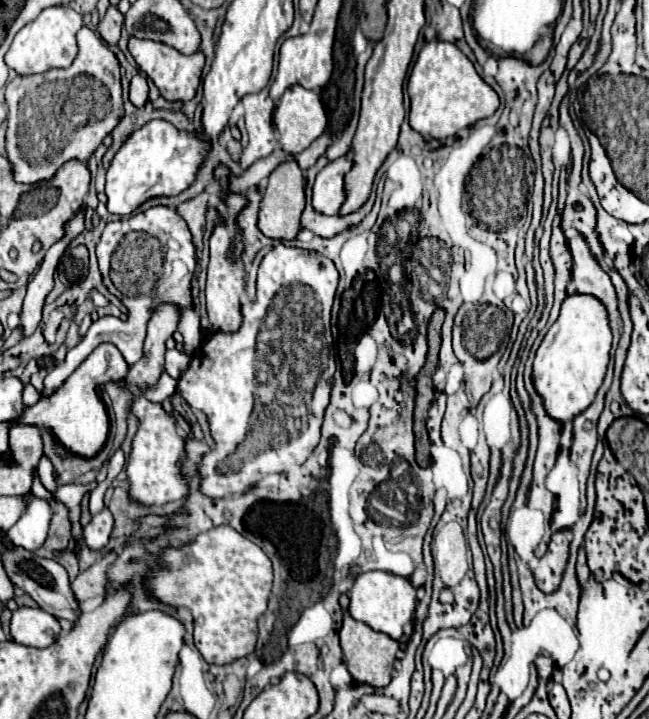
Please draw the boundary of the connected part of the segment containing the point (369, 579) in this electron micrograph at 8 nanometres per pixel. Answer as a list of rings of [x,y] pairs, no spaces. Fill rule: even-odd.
[[[366,571],[354,579],[354,587],[350,589],[348,611],[356,621],[366,623],[374,631],[386,633],[392,639],[400,639],[404,623],[414,617],[414,609],[416,609],[416,589],[410,585],[406,577],[396,577],[386,571]]]

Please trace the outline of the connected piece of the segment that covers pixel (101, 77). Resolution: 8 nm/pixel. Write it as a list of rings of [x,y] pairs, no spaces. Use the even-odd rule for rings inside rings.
[[[82,27],[80,31],[78,31],[78,47],[80,47],[80,51],[78,51],[78,57],[74,59],[74,63],[67,68],[60,69],[51,69],[46,73],[28,75],[28,77],[22,77],[22,75],[18,75],[14,81],[10,81],[8,85],[6,85],[6,103],[8,103],[8,135],[6,135],[6,149],[8,149],[8,159],[12,161],[12,167],[14,167],[14,179],[18,181],[18,183],[38,183],[38,181],[44,181],[44,179],[50,179],[56,171],[58,171],[58,167],[62,165],[62,163],[66,163],[66,161],[70,161],[70,159],[80,159],[80,161],[88,161],[88,157],[94,153],[94,149],[102,143],[102,139],[118,125],[118,121],[122,119],[122,115],[124,115],[124,105],[122,105],[122,89],[120,89],[120,65],[118,65],[118,59],[116,59],[116,55],[102,43],[102,39],[92,31],[92,29],[88,29],[88,27]],[[80,73],[84,73],[84,85],[80,87],[80,81],[76,81],[76,75],[78,75],[78,79],[80,79]],[[78,93],[82,93],[82,105],[80,105],[80,101],[76,101],[76,95]]]

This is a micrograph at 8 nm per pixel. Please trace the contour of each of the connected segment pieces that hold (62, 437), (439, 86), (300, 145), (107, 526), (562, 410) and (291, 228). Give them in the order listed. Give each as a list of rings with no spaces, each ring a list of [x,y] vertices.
[[[102,343],[98,345],[92,355],[68,377],[68,381],[50,397],[40,399],[34,407],[24,409],[24,413],[18,417],[24,423],[38,425],[38,427],[48,427],[54,431],[54,437],[72,453],[80,457],[94,457],[108,435],[108,413],[104,415],[104,403],[96,393],[98,383],[108,383],[108,381],[118,381],[124,379],[128,373],[128,365],[122,357],[122,353],[116,349],[112,343]]]
[[[426,43],[414,63],[408,79],[410,95],[410,127],[432,139],[446,139],[456,131],[490,117],[498,109],[496,91],[482,81],[470,59],[452,43]]]
[[[292,85],[286,89],[286,93],[280,97],[278,101],[278,107],[272,115],[272,121],[278,129],[278,137],[280,137],[280,145],[286,153],[300,153],[304,151],[314,139],[318,139],[324,129],[326,129],[326,111],[322,107],[322,101],[320,97],[314,93],[314,91],[308,91],[304,89],[302,85]]]
[[[104,507],[98,515],[92,517],[92,521],[84,527],[84,543],[92,551],[100,551],[108,545],[110,533],[114,529],[114,517],[108,507]]]
[[[570,295],[564,299],[560,317],[546,333],[534,359],[532,381],[542,397],[546,413],[560,425],[572,423],[588,405],[592,405],[596,391],[602,385],[610,361],[612,333],[604,305],[592,295]]]
[[[286,161],[278,165],[270,177],[266,191],[260,201],[260,213],[258,213],[258,229],[270,237],[270,239],[296,239],[300,231],[300,215],[304,211],[304,177],[296,161]]]

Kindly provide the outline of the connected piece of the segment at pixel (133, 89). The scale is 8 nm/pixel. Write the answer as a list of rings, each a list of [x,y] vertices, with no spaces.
[[[142,73],[134,75],[130,81],[130,101],[134,107],[144,107],[148,101],[148,81]]]

